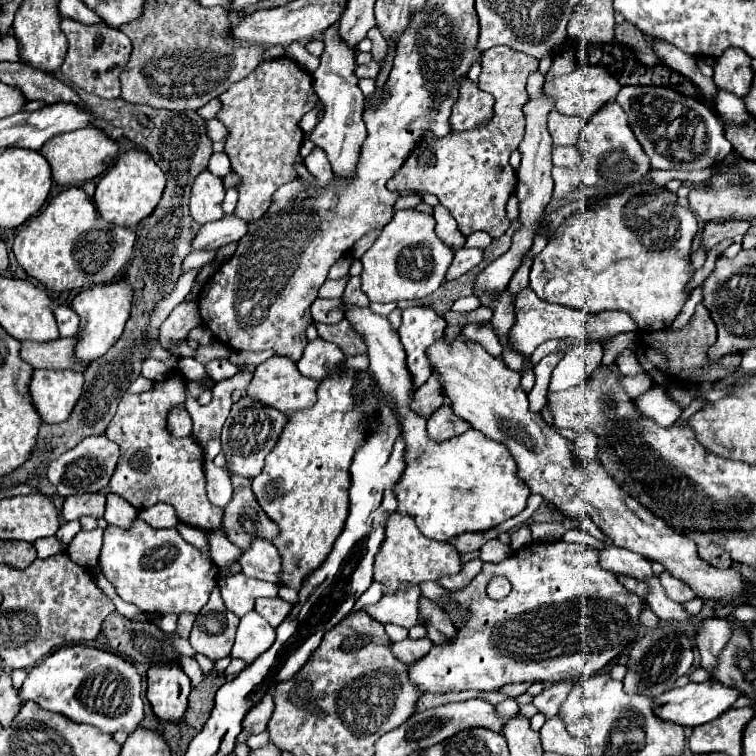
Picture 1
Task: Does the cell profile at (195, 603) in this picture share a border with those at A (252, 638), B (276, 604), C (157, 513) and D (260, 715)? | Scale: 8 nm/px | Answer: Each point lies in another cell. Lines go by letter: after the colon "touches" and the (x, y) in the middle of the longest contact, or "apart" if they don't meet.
A: apart
B: apart
C: touches (153, 526)
D: apart

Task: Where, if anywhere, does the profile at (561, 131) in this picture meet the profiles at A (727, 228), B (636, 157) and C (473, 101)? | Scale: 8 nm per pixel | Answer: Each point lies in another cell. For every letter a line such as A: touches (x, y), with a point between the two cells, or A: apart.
A: apart
B: touches (578, 135)
C: apart

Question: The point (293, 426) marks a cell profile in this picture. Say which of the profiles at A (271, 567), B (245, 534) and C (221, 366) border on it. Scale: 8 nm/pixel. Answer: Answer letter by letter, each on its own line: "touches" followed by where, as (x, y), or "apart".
A: touches (280, 560)
B: touches (265, 513)
C: apart

